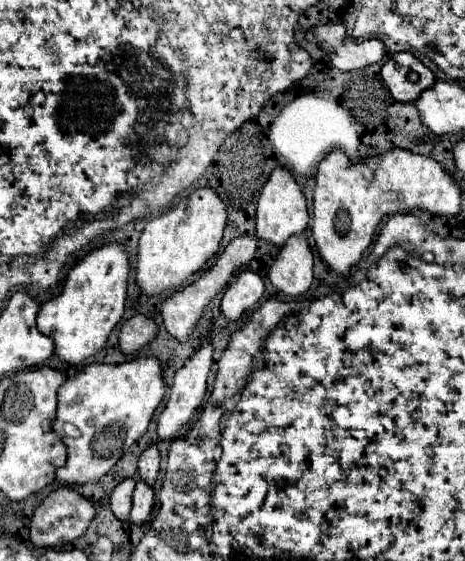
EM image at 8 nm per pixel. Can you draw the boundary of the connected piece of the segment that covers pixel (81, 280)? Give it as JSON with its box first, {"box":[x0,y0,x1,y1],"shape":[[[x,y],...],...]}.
{"box":[37,243,129,365],"shape":[[[121,243],[101,245],[79,259],[69,269],[61,293],[41,305],[37,327],[55,341],[55,353],[61,361],[77,365],[105,347],[109,333],[123,317],[129,271],[129,255]]]}

